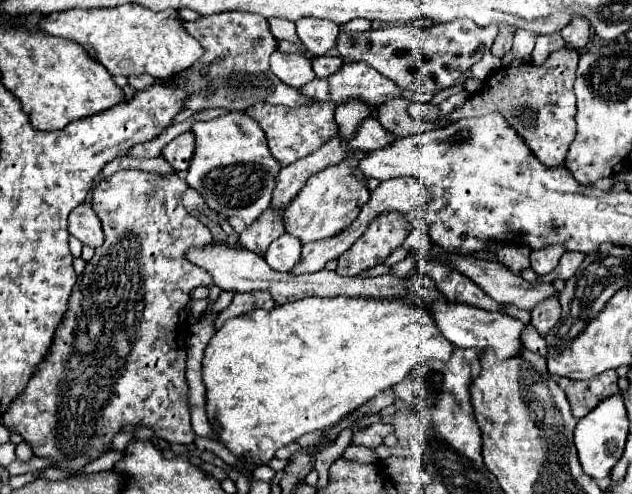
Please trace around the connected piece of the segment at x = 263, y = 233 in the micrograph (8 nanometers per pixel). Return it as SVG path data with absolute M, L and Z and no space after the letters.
M267 209L259 221L255 221L251 227L245 227L239 235L239 243L253 251L259 253L263 257L263 253L267 251L267 245L271 245L273 239L277 239L279 235L285 233L285 223L283 223L283 209L281 211L273 211Z

